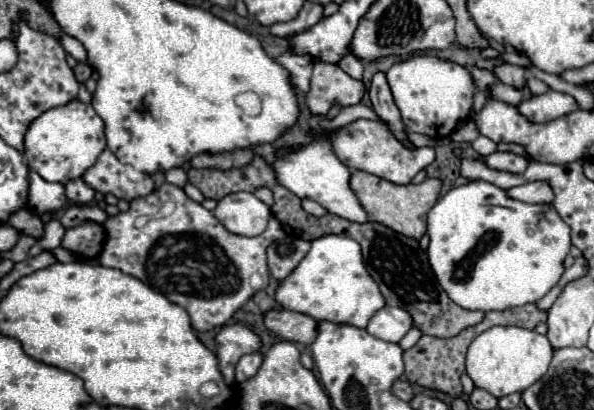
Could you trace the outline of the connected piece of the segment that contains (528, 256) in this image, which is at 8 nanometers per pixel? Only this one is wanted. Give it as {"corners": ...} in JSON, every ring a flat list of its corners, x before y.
{"corners":[[485,180,467,182,463,186,451,188,445,196,441,196,427,214,427,234,431,238,431,242,429,242,427,248,429,264,431,264,431,268,433,268,439,284,443,286,443,290,461,308,483,310,483,312,489,312,489,310,507,310,507,308,513,308,513,306,525,306,525,304,533,304,533,302,541,300,553,286,557,286,559,278,563,276,563,272,565,272,563,260,565,260,565,256,569,254,569,248,571,248,571,228,563,222,563,218,557,214,557,210,555,210,553,204,525,204,525,202,519,202,519,200,507,196,507,192,503,188,499,188,499,186,491,184,491,182,485,182]]}

